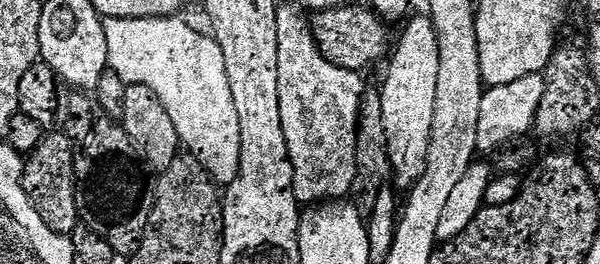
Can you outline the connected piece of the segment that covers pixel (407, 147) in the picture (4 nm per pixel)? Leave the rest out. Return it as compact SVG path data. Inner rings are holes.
M428 16L412 18L404 23L401 43L398 46L396 43L387 62L389 75L385 78L385 86L380 87L393 178L398 187L406 188L416 185L425 171L431 144L431 120L435 116L435 84L439 84L439 40L433 20Z

